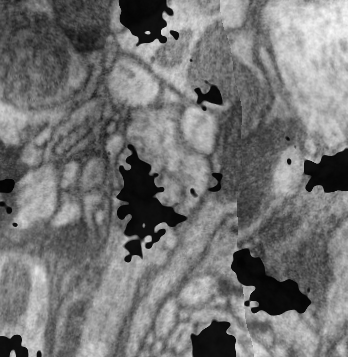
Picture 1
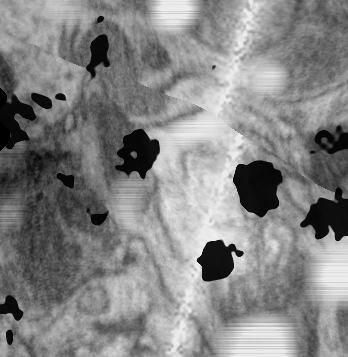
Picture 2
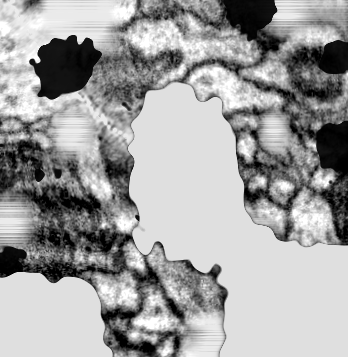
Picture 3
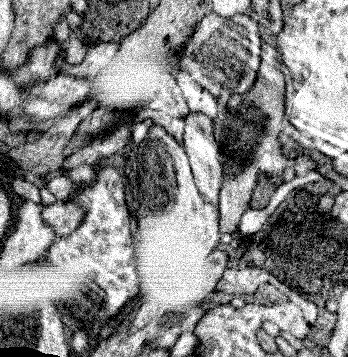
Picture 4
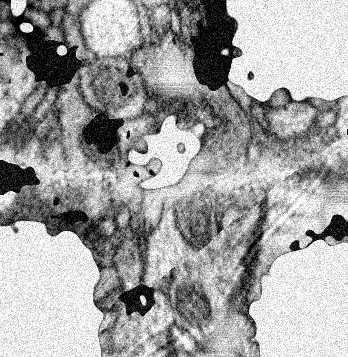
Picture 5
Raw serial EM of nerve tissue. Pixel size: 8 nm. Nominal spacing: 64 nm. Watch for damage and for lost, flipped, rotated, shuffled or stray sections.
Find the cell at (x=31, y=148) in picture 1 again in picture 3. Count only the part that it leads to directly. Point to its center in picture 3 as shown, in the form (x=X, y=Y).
(x=327, y=173)

